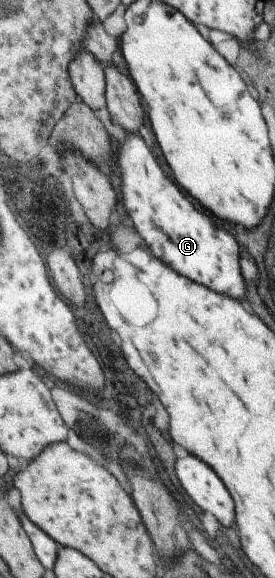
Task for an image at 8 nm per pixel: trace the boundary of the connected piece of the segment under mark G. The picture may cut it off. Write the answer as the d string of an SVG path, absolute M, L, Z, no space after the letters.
M127 133L126 141L122 144L116 142L118 148L118 159L116 163L121 173L122 197L129 217L132 219L134 229L144 239L145 246L149 248L156 257L162 257L167 265L174 267L178 273L184 273L186 277L214 289L220 293L226 293L234 299L240 299L246 295L246 283L240 269L241 250L236 237L222 225L218 225L206 211L194 205L194 201L188 199L188 195L182 193L178 184L174 183L160 163L156 161L154 153L150 151L148 143L134 133Z

